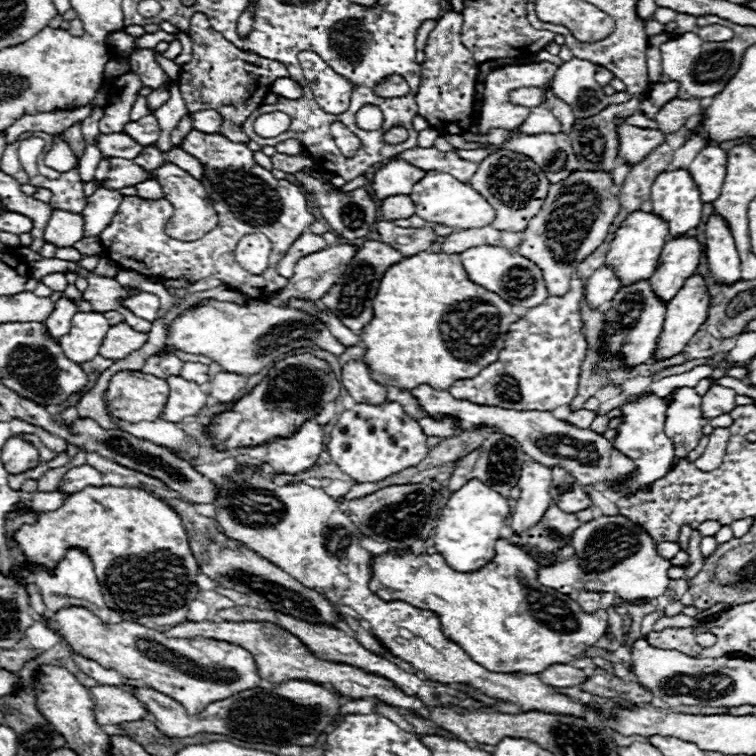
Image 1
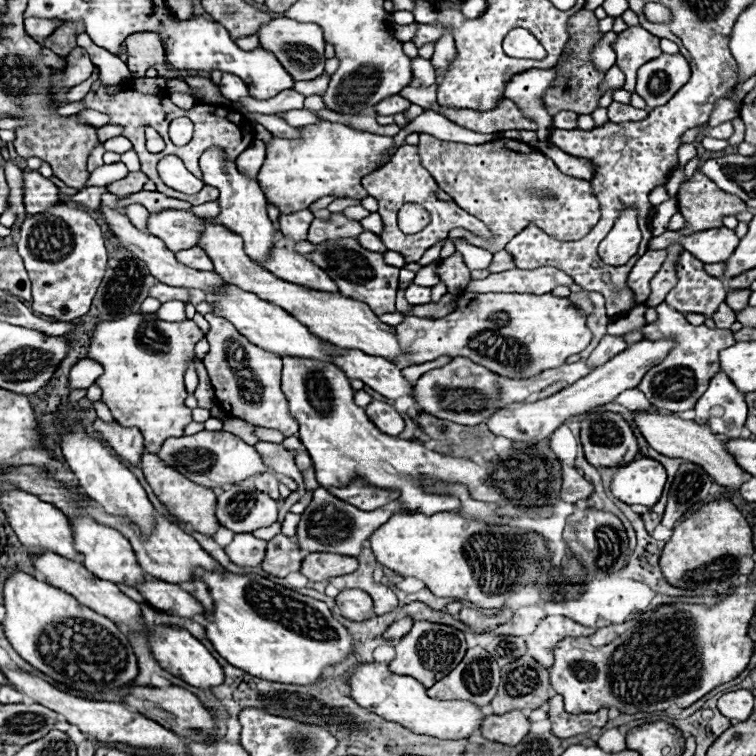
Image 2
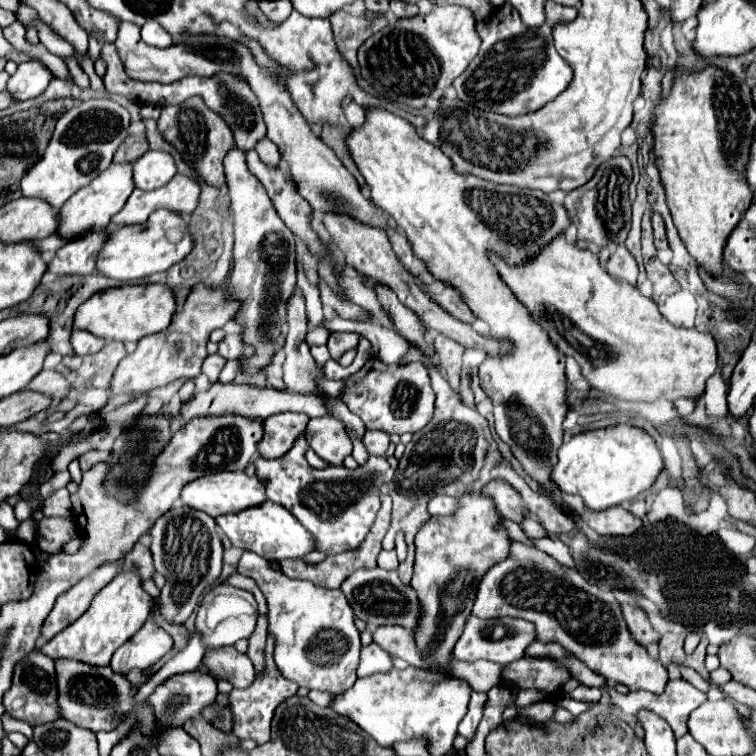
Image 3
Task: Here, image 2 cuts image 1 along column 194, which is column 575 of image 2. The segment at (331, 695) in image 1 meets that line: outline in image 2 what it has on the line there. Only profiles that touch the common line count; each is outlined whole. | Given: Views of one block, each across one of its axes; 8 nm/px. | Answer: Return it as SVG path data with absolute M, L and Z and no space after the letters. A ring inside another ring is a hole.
M554 696L548 702L548 718L552 722L552 734L558 738L570 738L590 728L602 728L608 722L608 710L600 708L598 712L568 714L562 706L562 696Z

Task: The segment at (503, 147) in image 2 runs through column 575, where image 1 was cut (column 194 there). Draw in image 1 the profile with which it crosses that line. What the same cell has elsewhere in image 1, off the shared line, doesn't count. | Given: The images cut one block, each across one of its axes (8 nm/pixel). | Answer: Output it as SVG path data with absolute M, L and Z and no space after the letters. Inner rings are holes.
M164 164L160 168L160 184L164 188L164 198L170 200L172 206L174 206L174 216L170 218L170 222L164 230L170 238L198 240L218 224L218 214L216 214L214 206L210 204L210 198L208 198L208 192L206 192L204 184L200 180L192 178L188 172L180 170L180 166Z

